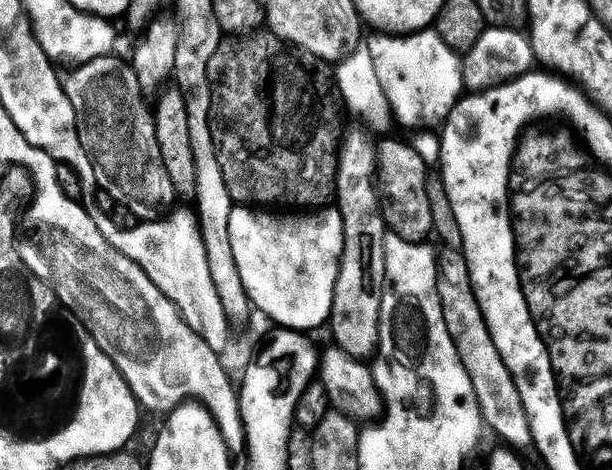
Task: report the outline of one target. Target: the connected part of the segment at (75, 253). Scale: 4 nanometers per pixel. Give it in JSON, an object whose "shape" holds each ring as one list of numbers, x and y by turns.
{"shape":[[49,166,50,167,40,168,38,175,36,171,32,202,25,208,25,211,27,210,26,220,24,220,23,223,21,220,20,223,18,252,22,260,25,261,26,268,50,288,53,298,57,300,57,302,59,299,59,301,70,310,67,312,69,312,73,318,81,321,88,334,96,341,96,345,100,345,100,349,104,349,104,353,116,365,116,369,120,369,124,381,128,381,132,393,138,398,139,404,141,404,143,408,151,407,154,411,162,410,163,413,169,413,173,411,175,407,187,401,199,401,213,413,214,419,218,422,218,428,222,431,222,436,226,438,227,447,238,453,245,452,246,428,242,425,242,407,238,403,239,392,236,390,235,380,234,383,230,380,230,375,226,372,225,365,218,360,221,359,219,352,210,348,210,346,190,328,188,321,184,321,184,317,178,312,178,306,168,297,164,297,160,293,160,289,156,289,156,285,146,276,144,269,140,265,136,265,131,259,124,257,124,253,120,253,115,247,108,245,108,241,104,241,104,233,100,233,100,229,96,229,96,221,92,221,92,217,88,217,85,206,79,201,69,200,68,197,64,195,64,189,61,188,60,180,57,177,57,166]]}

